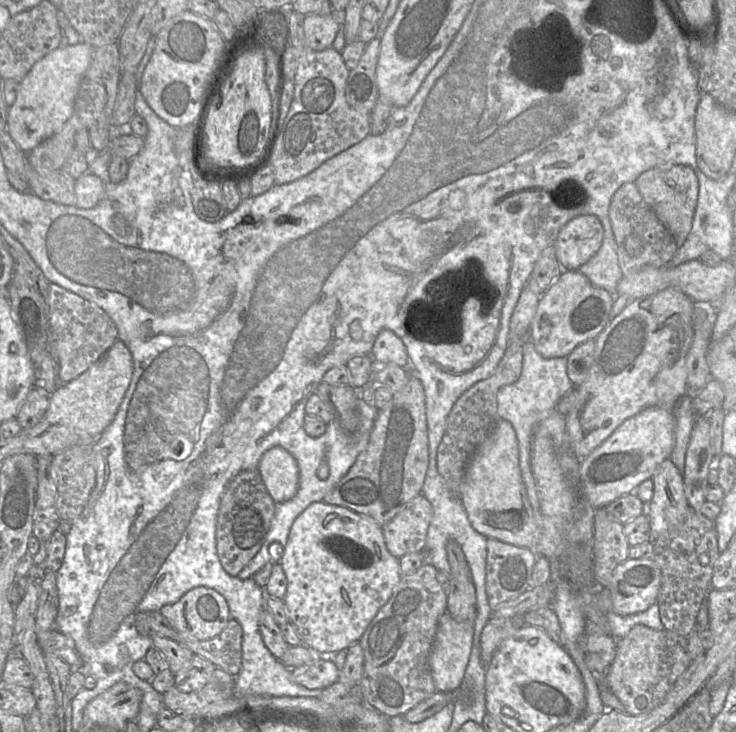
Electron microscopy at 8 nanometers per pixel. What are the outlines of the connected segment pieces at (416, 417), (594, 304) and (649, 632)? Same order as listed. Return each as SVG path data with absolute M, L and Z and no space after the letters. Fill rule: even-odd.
M411 367L408 383L382 409L378 409L366 448L357 456L348 473L324 496L323 502L348 508L385 525L414 497L421 495L429 463L425 394Z
M578 270L563 271L539 298L530 327L530 340L544 358L567 358L580 344L595 340L608 325L614 295L593 285Z
M635 625L616 642L616 656L606 673L606 683L629 715L650 712L660 705L678 677L692 660L688 654L688 638L669 630L655 630Z

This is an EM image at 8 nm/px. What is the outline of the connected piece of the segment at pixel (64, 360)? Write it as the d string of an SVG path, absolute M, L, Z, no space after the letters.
M50 283L47 304L49 325L55 341L54 359L57 363L58 380L61 383L67 383L83 374L105 355L118 340L118 329L113 320L98 305L57 284Z

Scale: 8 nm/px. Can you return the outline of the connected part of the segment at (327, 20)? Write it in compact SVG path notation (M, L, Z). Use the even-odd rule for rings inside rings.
M344 10L329 15L306 15L303 20L304 43L314 51L323 51L332 47L334 39L344 26Z

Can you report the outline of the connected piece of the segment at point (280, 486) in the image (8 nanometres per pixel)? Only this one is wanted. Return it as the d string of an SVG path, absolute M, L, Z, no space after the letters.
M280 446L267 450L257 467L268 493L277 503L292 499L299 484L299 468L295 458Z

